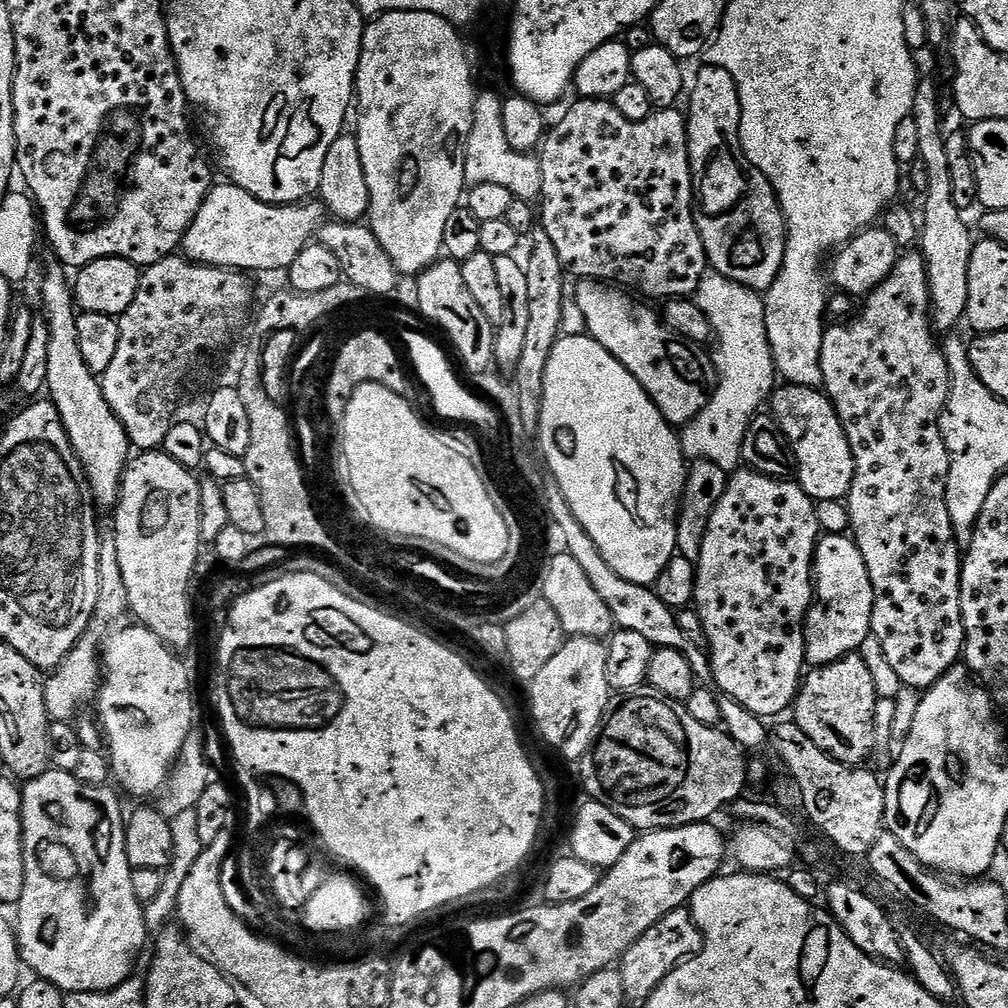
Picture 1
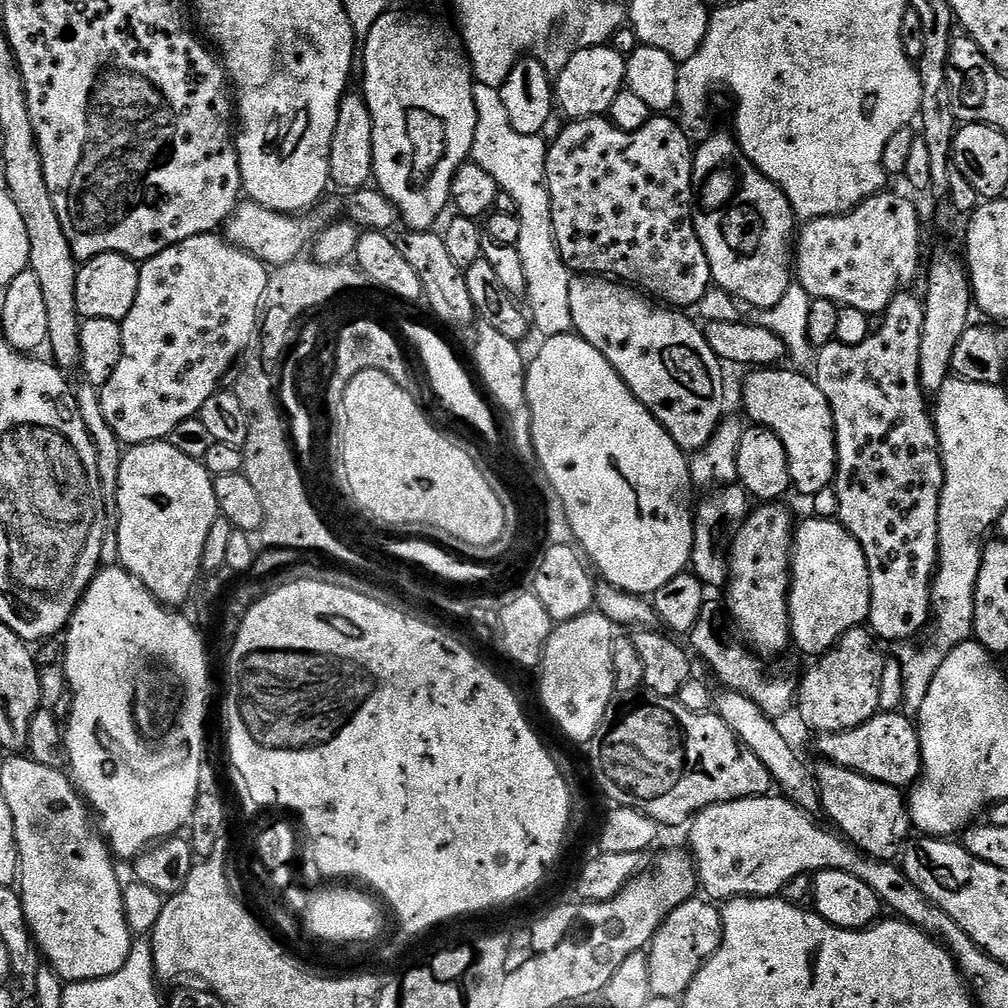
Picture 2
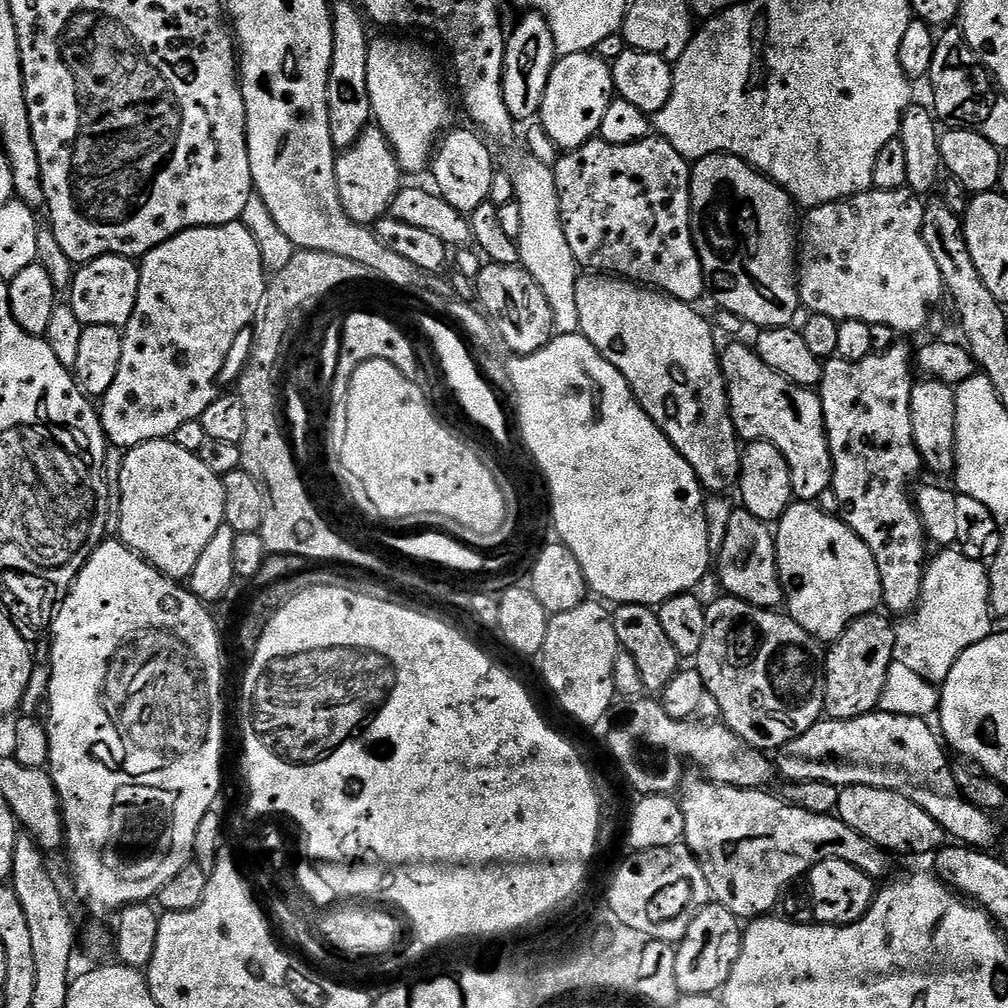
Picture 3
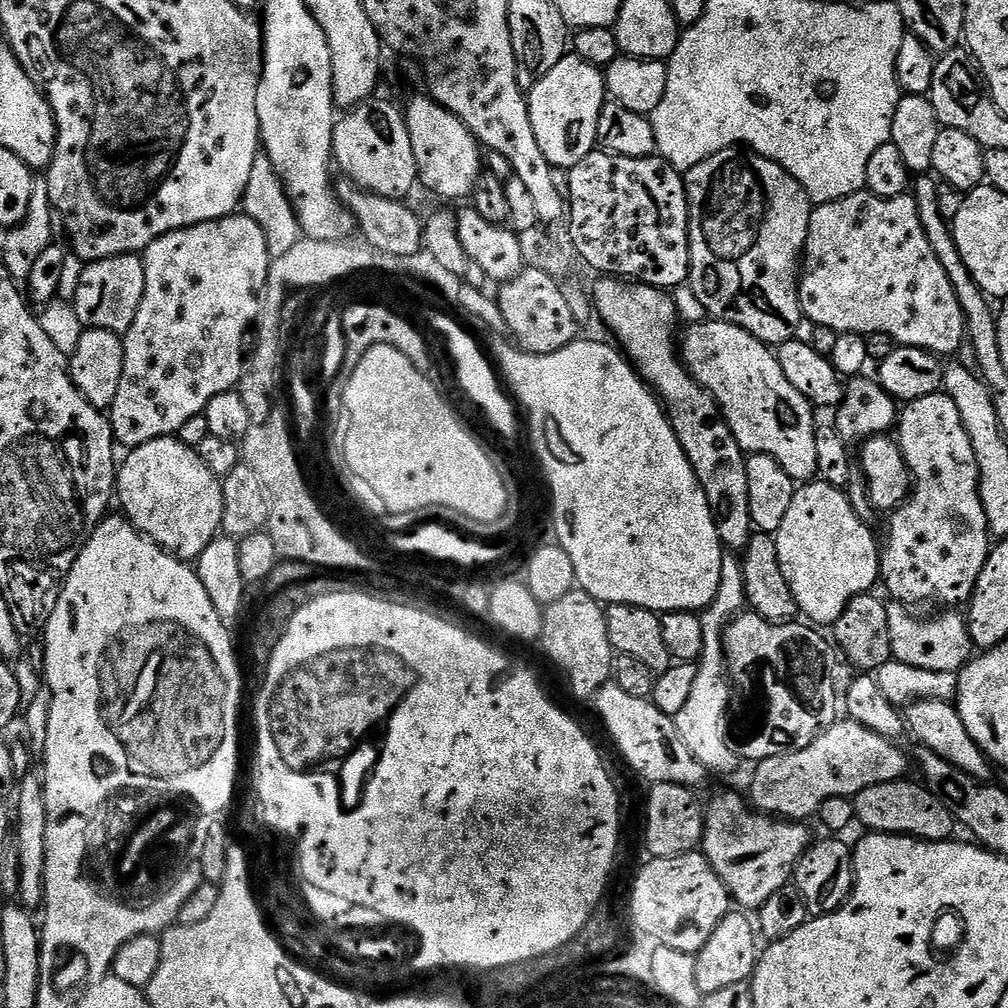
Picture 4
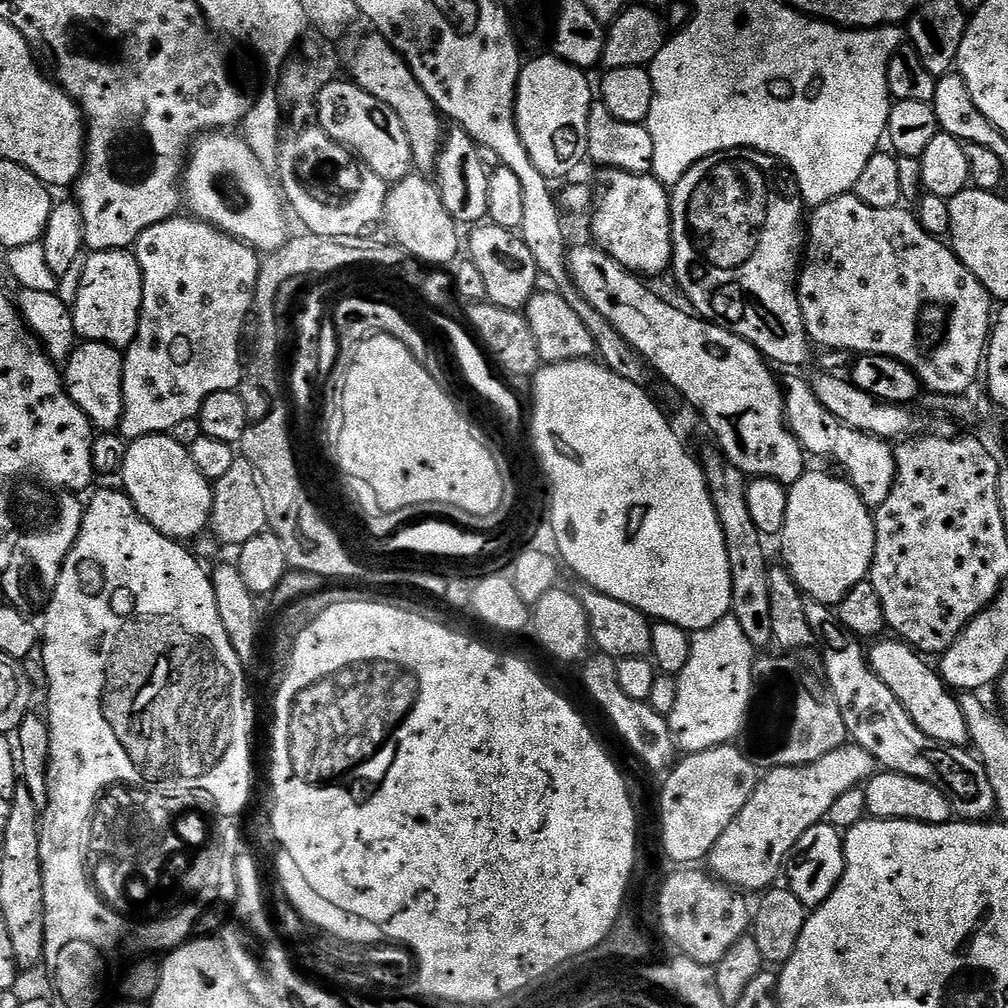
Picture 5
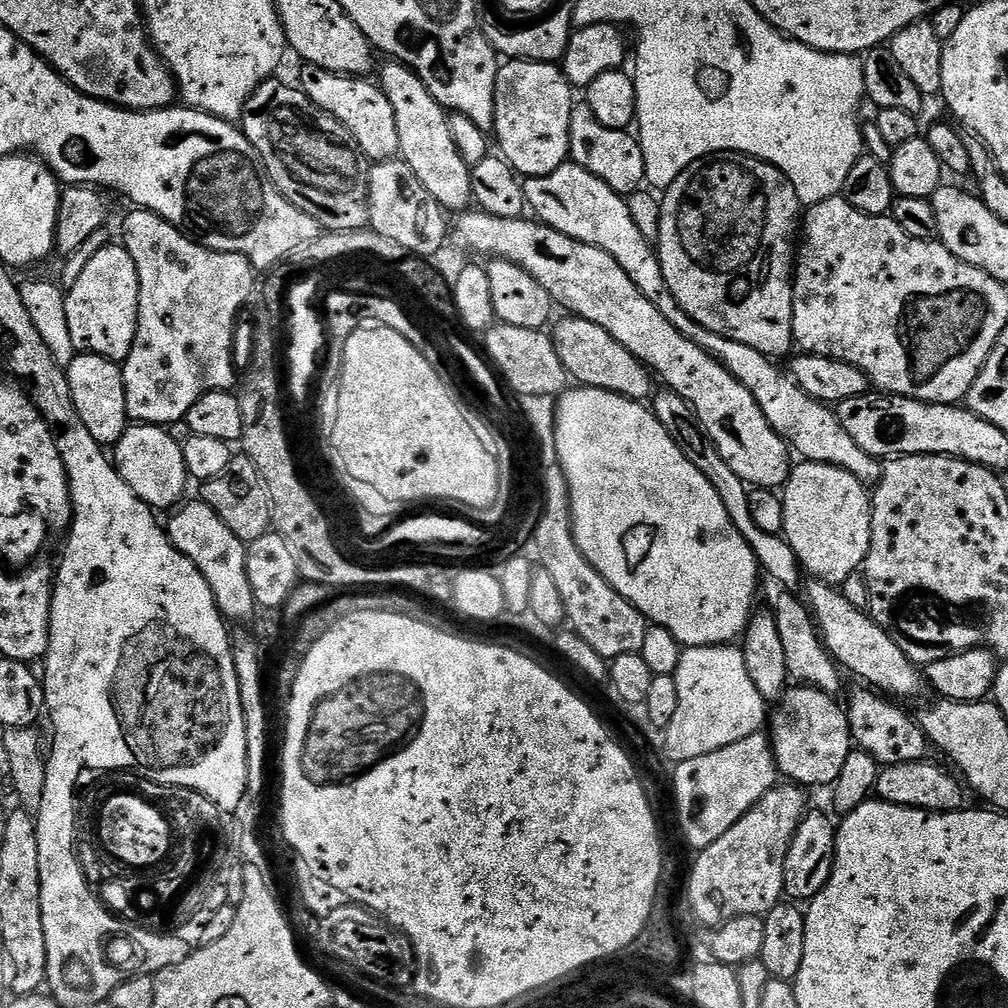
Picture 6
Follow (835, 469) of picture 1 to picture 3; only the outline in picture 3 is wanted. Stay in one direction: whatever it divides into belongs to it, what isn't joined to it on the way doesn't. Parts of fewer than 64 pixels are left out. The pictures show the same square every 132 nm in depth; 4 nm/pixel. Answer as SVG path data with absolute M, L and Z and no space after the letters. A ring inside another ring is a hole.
M732 344L720 352L720 369L724 375L724 385L728 387L728 408L732 411L732 421L736 435L741 441L764 440L772 444L786 458L790 466L792 495L800 502L819 501L822 490L832 486L832 455L828 449L828 436L824 432L822 402L813 389L800 388L796 384L770 370L762 358L758 358L755 347Z

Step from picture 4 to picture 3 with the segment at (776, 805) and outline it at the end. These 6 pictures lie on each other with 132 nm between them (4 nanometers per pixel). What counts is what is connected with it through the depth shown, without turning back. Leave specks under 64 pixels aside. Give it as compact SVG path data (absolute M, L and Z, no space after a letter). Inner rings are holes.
M879 710L853 720L821 718L806 734L779 749L774 768L785 776L785 781L794 784L826 782L838 789L874 786L894 790L922 806L951 839L956 839L953 841L973 850L995 849L992 847L1000 836L999 826L989 813L971 804L960 792L952 777L953 761L948 761L949 753L937 729L926 721L924 716L886 714Z

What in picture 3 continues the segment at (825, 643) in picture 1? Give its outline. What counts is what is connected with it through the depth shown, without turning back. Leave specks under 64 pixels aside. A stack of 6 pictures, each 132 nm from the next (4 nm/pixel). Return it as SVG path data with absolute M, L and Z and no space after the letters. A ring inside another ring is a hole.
M794 502L780 515L780 519L774 528L774 535L776 537L776 565L780 571L780 584L784 587L787 615L791 616L794 622L798 622L798 626L802 626L802 630L806 630L806 634L810 634L813 640L835 642L854 621L863 616L873 615L881 607L882 578L878 574L878 562L874 562L874 554L870 554L866 542L862 542L862 538L858 538L858 534L854 534L854 530L850 530L850 526L846 526L839 515L824 512L812 502Z

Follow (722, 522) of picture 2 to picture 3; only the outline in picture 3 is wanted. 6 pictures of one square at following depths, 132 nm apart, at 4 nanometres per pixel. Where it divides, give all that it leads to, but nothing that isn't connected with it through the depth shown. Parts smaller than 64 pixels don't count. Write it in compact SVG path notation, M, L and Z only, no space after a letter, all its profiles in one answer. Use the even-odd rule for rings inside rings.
M742 506L737 507L730 514L730 522L726 525L726 538L722 538L722 550L720 552L715 553L714 556L714 576L720 579L720 584L725 593L729 596L737 596L740 600L745 600L746 602L750 602L754 606L758 606L759 608L770 608L773 610L779 609L781 605L785 603L786 597L784 595L784 587L780 584L780 571L778 570L778 566L776 565L776 537L774 535L773 529L769 527L765 521L759 520L758 518L754 518L754 514L750 514L743 508Z

